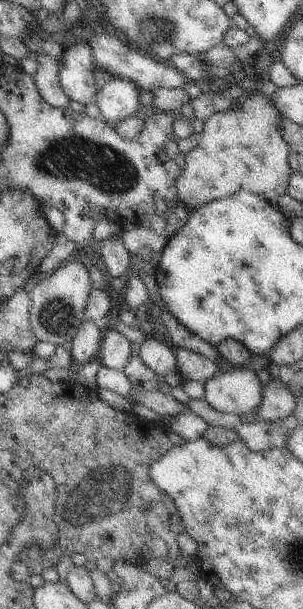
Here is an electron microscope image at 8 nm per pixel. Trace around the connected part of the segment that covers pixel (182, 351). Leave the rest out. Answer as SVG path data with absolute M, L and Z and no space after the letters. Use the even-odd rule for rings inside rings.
M169 337L166 341L171 343L175 349L179 367L178 373L185 378L204 383L219 372L217 363L208 359L205 355L187 350L186 348L176 347Z

